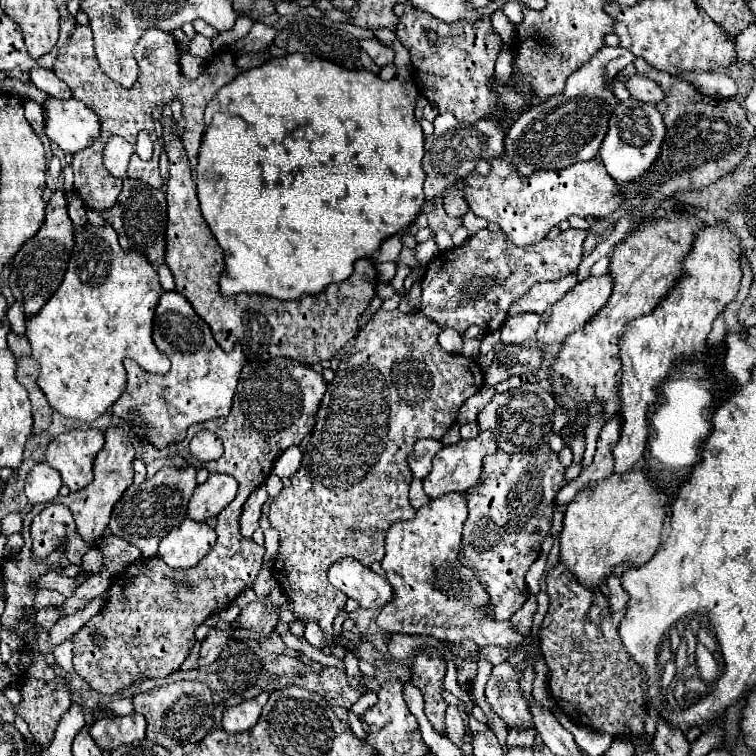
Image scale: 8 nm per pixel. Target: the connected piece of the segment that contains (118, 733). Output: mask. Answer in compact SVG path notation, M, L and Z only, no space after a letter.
M138 713L126 717L100 719L92 725L90 735L102 749L116 749L118 745L128 745L132 741L144 739L146 719Z

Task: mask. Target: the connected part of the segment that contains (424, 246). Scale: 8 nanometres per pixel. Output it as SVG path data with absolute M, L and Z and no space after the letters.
M434 233L430 235L428 241L416 245L416 257L418 257L420 265L428 265L434 259L434 255L438 255L438 253L440 253L440 249L438 249L438 245L434 241Z

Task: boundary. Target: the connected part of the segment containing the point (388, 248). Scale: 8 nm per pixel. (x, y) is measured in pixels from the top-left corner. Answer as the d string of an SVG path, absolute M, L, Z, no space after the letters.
M398 233L398 235L394 235L394 237L386 239L386 241L380 245L380 249L372 255L372 261L374 261L374 263L382 263L382 261L396 261L396 257L400 255L400 249L402 249L400 235L402 235L402 233Z

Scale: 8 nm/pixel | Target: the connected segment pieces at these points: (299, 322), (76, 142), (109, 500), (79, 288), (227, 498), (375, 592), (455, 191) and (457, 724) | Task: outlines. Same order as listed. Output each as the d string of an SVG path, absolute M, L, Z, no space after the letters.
M162 117L164 125L164 147L168 151L170 159L170 181L166 187L166 201L168 201L168 227L166 227L166 237L168 237L168 253L166 253L166 265L170 267L174 281L176 281L176 291L190 301L194 311L210 325L210 331L216 339L216 343L222 349L232 349L236 343L240 343L244 355L248 361L266 361L270 357L288 357L294 361L300 361L304 365L314 365L324 359L332 359L334 353L348 343L352 337L358 333L358 315L364 313L370 305L370 301L376 295L376 269L370 259L358 259L354 265L354 273L344 279L342 283L330 285L324 293L320 295L306 295L300 301L274 301L272 297L262 297L262 295L246 295L240 293L238 297L224 297L220 293L220 275L224 271L224 255L220 245L214 241L210 229L206 227L206 221L200 213L200 203L196 197L196 187L192 181L192 169L188 167L186 155L182 141L178 137L176 125L172 119Z
M50 97L46 109L46 135L66 153L78 153L90 147L100 137L98 115L82 101L58 101Z
M114 427L108 429L104 435L106 435L106 443L104 443L102 451L96 455L96 461L94 461L94 481L80 491L74 491L66 497L58 495L54 499L56 503L66 505L72 511L78 535L86 543L96 543L98 539L102 539L102 535L108 527L108 521L110 521L110 513L112 513L116 501L132 485L132 475L134 475L134 471L132 471L134 447L132 447L130 439L122 433L122 429L114 429Z
M88 223L86 227L76 227L76 231L80 233L76 235L76 249L64 281L36 315L26 317L26 337L32 345L32 357L40 363L36 385L44 391L50 407L64 417L92 423L124 393L124 357L138 361L138 365L144 365L146 371L156 375L168 373L170 361L152 341L154 305L162 293L156 269L146 261L146 257L122 251L110 225L98 229Z
M214 473L208 477L206 483L198 485L196 491L194 491L194 497L190 499L190 505L188 505L188 515L194 519L194 521L206 521L208 517L216 517L224 507L228 507L234 497L238 493L238 481L232 477L232 475L226 475L226 473Z
M344 557L332 563L328 581L350 599L356 599L364 609L384 607L392 599L392 587L386 577L380 577L354 557Z
M452 187L452 189L448 189L446 191L446 195L444 195L444 209L446 209L446 213L448 215L452 215L452 217L462 217L462 215L466 215L468 213L468 199L466 199L466 193L464 193L466 189L458 189L458 187Z
M448 707L446 709L446 735L452 743L456 743L466 755L472 753L472 745L470 743L462 743L464 737L464 719L458 711L458 707Z

